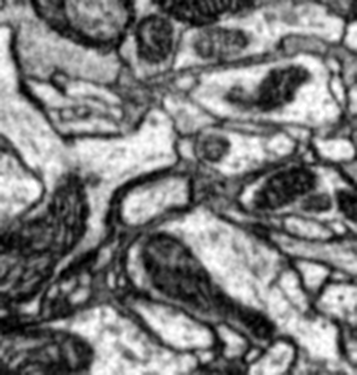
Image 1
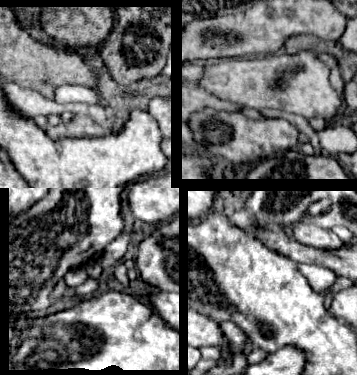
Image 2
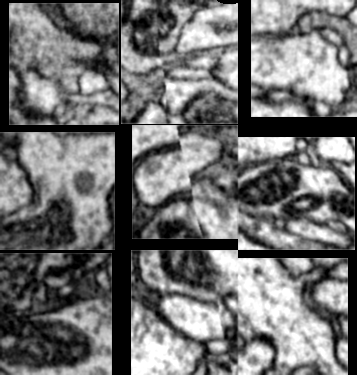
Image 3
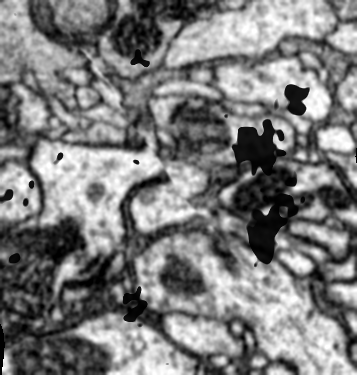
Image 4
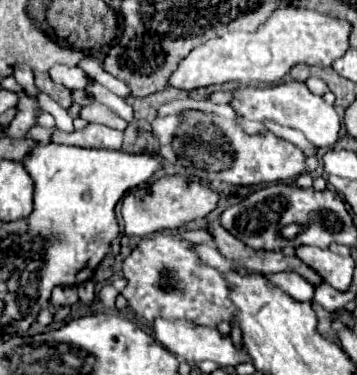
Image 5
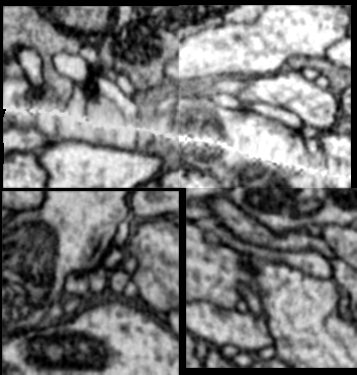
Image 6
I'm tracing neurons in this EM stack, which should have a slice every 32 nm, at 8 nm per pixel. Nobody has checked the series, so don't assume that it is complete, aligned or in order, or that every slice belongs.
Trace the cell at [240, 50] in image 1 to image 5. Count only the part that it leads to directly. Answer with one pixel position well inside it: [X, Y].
[295, 36]

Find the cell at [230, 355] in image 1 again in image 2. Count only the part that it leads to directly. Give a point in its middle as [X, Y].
[237, 339]

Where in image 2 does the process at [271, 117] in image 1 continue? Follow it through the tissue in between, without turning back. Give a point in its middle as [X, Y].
[297, 84]

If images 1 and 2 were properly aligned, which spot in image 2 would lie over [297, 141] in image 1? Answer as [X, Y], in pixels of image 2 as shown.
[298, 130]

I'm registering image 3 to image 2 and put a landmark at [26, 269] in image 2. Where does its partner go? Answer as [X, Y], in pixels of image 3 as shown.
[6, 265]

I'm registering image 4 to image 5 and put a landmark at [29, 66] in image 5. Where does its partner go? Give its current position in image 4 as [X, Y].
[32, 68]

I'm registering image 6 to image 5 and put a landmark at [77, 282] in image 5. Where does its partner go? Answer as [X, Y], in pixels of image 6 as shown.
[87, 267]

